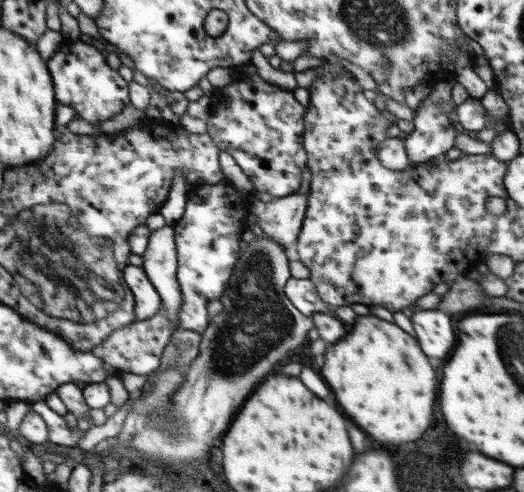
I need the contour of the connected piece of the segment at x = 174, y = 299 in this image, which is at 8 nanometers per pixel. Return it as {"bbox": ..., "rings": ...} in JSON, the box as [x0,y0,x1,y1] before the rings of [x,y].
{"bbox":[142,225,184,332],"rings":[[[166,225],[151,232],[147,249],[142,255],[142,267],[162,298],[164,310],[172,321],[173,332],[180,327],[179,313],[184,303],[180,282],[176,278],[179,259],[174,237],[174,226]]]}

